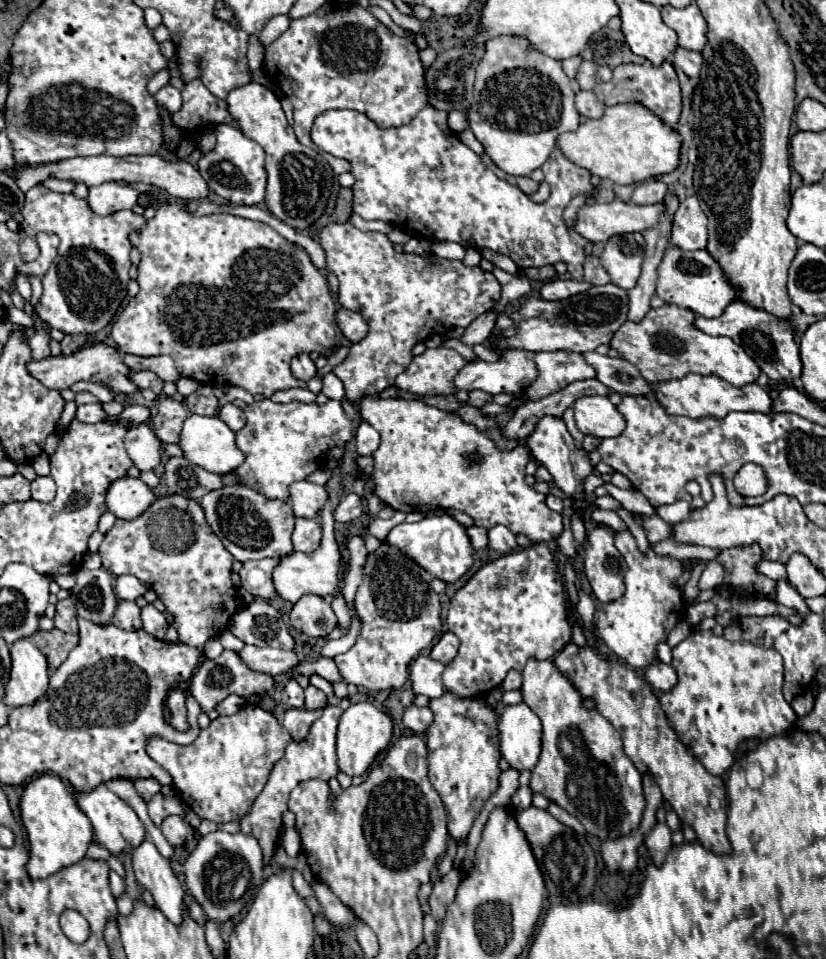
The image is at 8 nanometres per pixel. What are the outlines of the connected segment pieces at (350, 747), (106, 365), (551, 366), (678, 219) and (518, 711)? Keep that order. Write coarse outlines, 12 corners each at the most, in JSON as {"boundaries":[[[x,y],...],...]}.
{"boundaries":[[[352,704],[336,734],[338,770],[364,774],[390,744],[392,720]],[[106,344],[30,360],[28,372],[56,390],[90,380],[116,394],[138,390],[120,352]],[[536,352],[540,376],[526,400],[544,398],[596,370],[580,352]],[[698,198],[680,202],[670,242],[700,250],[708,242],[708,218]],[[526,706],[500,714],[500,752],[514,770],[532,770],[542,722]]]}

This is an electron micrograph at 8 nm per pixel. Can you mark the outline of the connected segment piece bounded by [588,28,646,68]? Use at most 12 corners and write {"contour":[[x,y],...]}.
{"contour":[[602,28],[590,38],[596,64],[646,64],[622,32]]}

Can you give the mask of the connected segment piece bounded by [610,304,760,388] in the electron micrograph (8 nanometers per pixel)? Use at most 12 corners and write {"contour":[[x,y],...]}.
{"contour":[[676,304],[624,322],[610,346],[650,384],[690,372],[736,388],[760,368]]}

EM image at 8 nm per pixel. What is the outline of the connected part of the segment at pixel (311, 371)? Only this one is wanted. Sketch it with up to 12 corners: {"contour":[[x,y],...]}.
{"contour":[[308,354],[292,358],[292,376],[310,380],[316,366]]}

